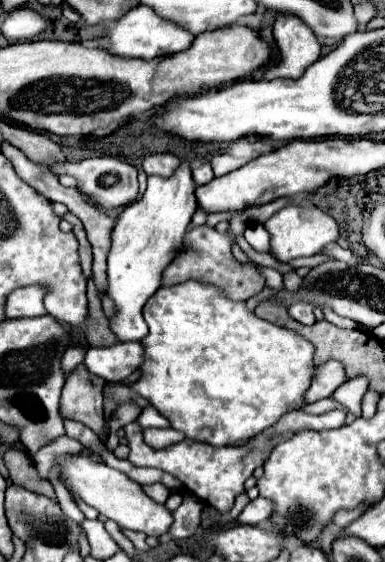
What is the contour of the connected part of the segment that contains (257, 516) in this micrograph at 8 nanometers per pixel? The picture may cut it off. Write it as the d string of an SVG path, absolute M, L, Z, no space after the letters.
M257 498L253 502L249 502L241 514L237 516L237 522L239 524L249 524L249 526L257 526L259 522L267 520L267 516L271 514L271 500L263 500L263 498Z

